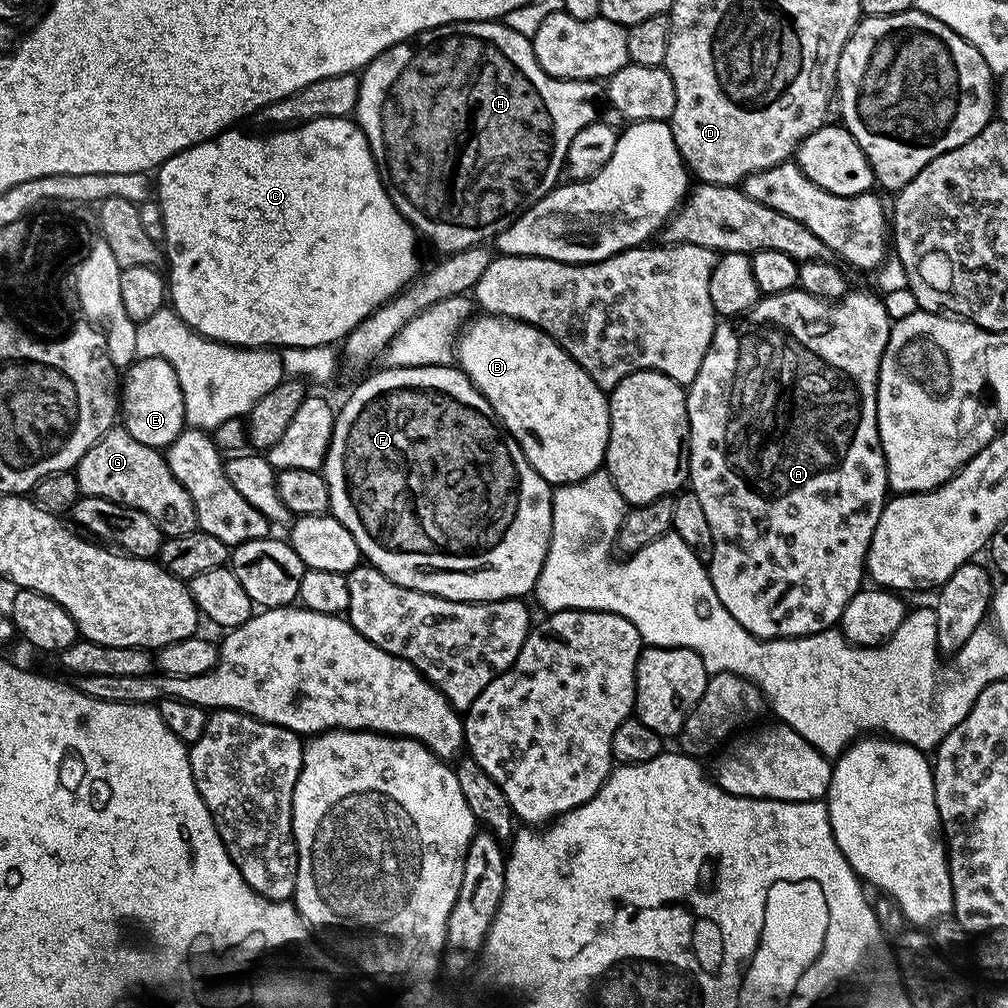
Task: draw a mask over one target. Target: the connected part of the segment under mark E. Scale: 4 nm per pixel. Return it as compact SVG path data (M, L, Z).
M138 358L125 369L120 386L122 426L144 446L167 449L186 428L185 400L178 376L170 362L162 358Z

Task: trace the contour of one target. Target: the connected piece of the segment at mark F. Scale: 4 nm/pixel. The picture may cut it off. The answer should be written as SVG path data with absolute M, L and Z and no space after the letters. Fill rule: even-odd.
M446 364L414 366L413 368L393 368L384 366L381 372L368 376L348 396L348 401L339 406L335 413L332 437L322 467L324 481L330 490L330 514L354 538L361 557L371 567L377 568L386 578L426 594L441 596L447 600L510 600L524 598L535 589L538 574L546 562L552 533L552 493L553 489L530 466L526 454L510 433L504 431L496 412L488 399L470 382L459 367Z

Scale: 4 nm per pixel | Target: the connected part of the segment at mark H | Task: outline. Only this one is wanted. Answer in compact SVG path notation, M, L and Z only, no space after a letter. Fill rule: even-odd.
M462 20L459 24L443 24L421 32L415 39L403 40L375 56L367 68L359 73L358 79L360 89L354 119L366 134L384 189L390 194L396 209L411 222L423 239L425 236L432 240L440 254L461 252L491 241L502 230L506 230L506 226L513 224L527 208L537 204L545 194L557 187L561 179L559 176L562 176L566 168L574 134L578 134L582 126L597 123L596 95L602 92L601 85L595 80L559 80L546 74L534 54L531 39L494 20Z

